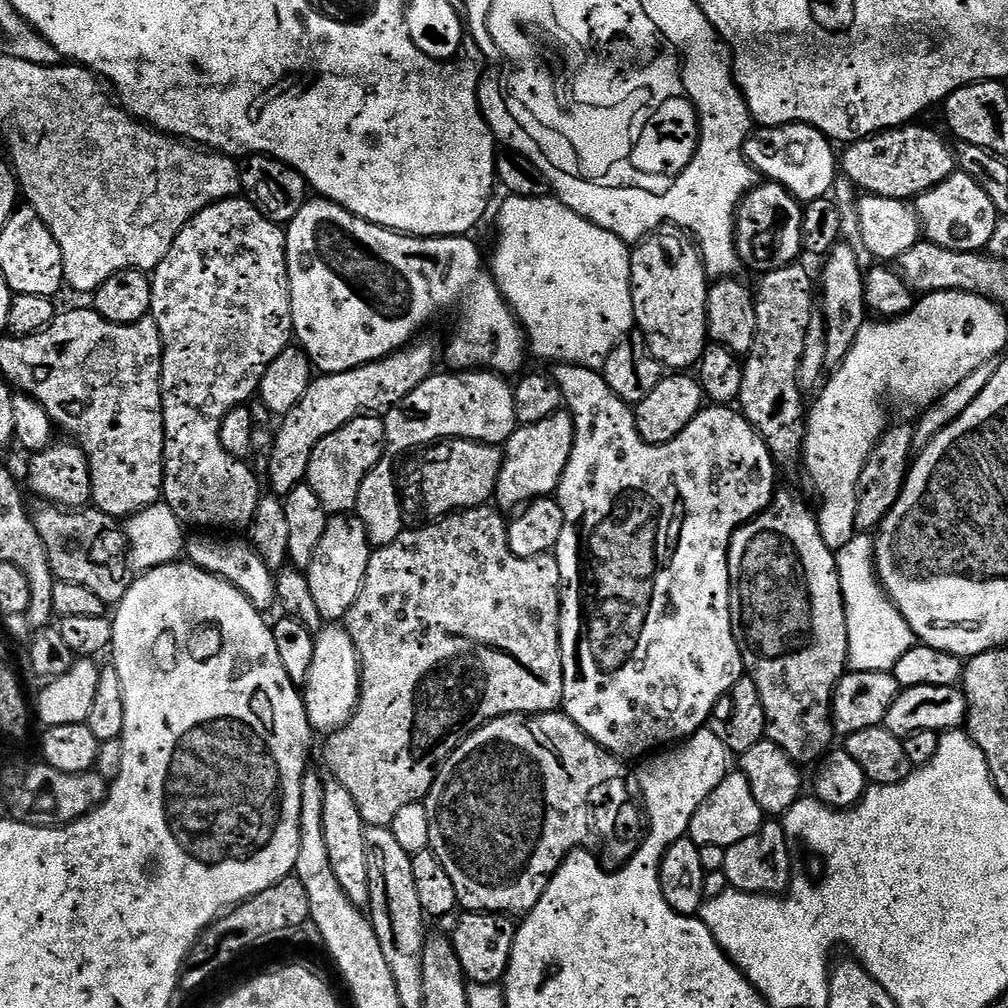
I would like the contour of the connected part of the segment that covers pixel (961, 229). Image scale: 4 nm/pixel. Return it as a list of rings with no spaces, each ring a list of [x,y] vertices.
[[[957,170],[954,175],[939,184],[937,188],[931,188],[928,192],[923,192],[914,201],[916,216],[920,219],[923,239],[929,240],[931,244],[942,246],[946,250],[958,250],[959,252],[983,253],[984,247],[989,247],[994,238],[994,230],[998,223],[998,213],[990,194],[982,190],[982,186],[973,176],[966,172]]]

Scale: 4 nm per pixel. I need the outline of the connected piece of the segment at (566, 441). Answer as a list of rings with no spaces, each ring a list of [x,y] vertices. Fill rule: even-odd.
[[[564,410],[554,413],[550,418],[542,418],[542,422],[519,425],[503,445],[504,462],[496,483],[495,503],[501,509],[519,509],[533,500],[551,497],[560,485],[566,462],[570,462],[575,433],[571,415]]]

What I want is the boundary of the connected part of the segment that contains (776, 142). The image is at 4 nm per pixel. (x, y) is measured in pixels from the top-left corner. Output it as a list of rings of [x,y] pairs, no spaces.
[[[782,124],[778,128],[761,127],[753,131],[744,143],[744,156],[761,177],[767,178],[773,184],[781,184],[791,196],[795,196],[801,202],[817,200],[831,193],[832,183],[838,176],[838,152],[835,152],[833,141],[823,136],[817,128],[811,128],[808,124]]]

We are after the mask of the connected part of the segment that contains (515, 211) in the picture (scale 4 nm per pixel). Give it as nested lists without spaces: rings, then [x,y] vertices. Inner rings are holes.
[[[509,195],[507,199],[496,220],[500,237],[496,240],[496,257],[490,260],[490,271],[496,277],[500,293],[528,333],[531,355],[561,364],[603,369],[614,346],[633,331],[636,323],[629,245],[610,234],[610,230],[602,230],[602,226],[574,214],[574,210],[557,200],[555,195]]]

